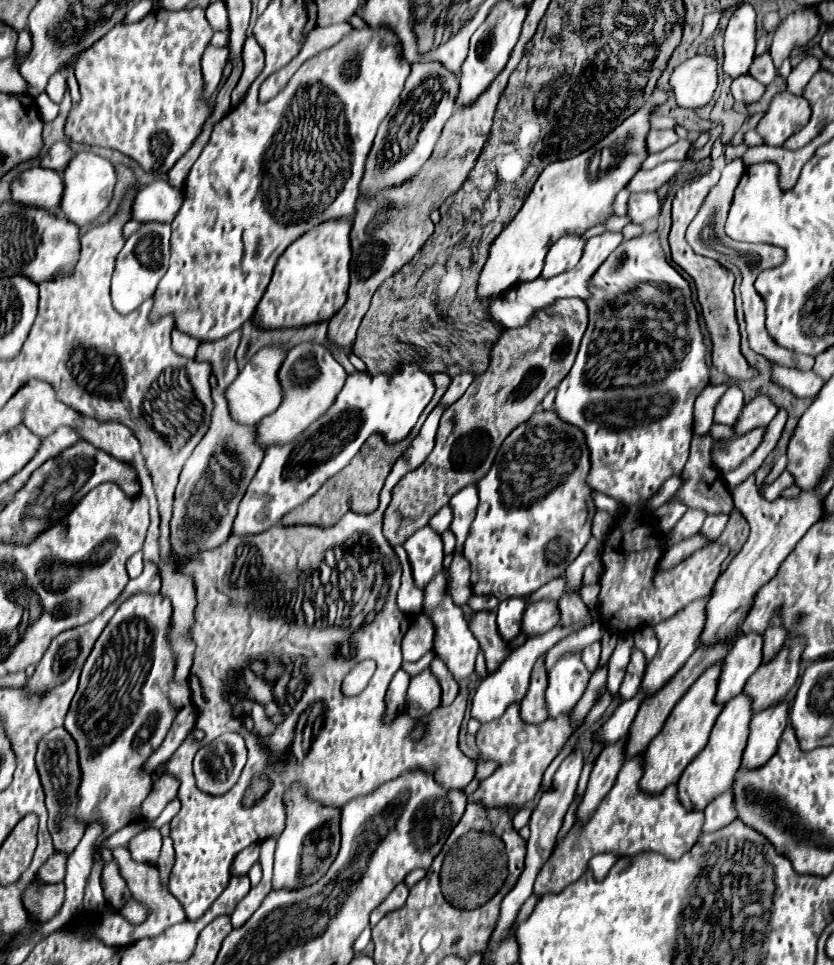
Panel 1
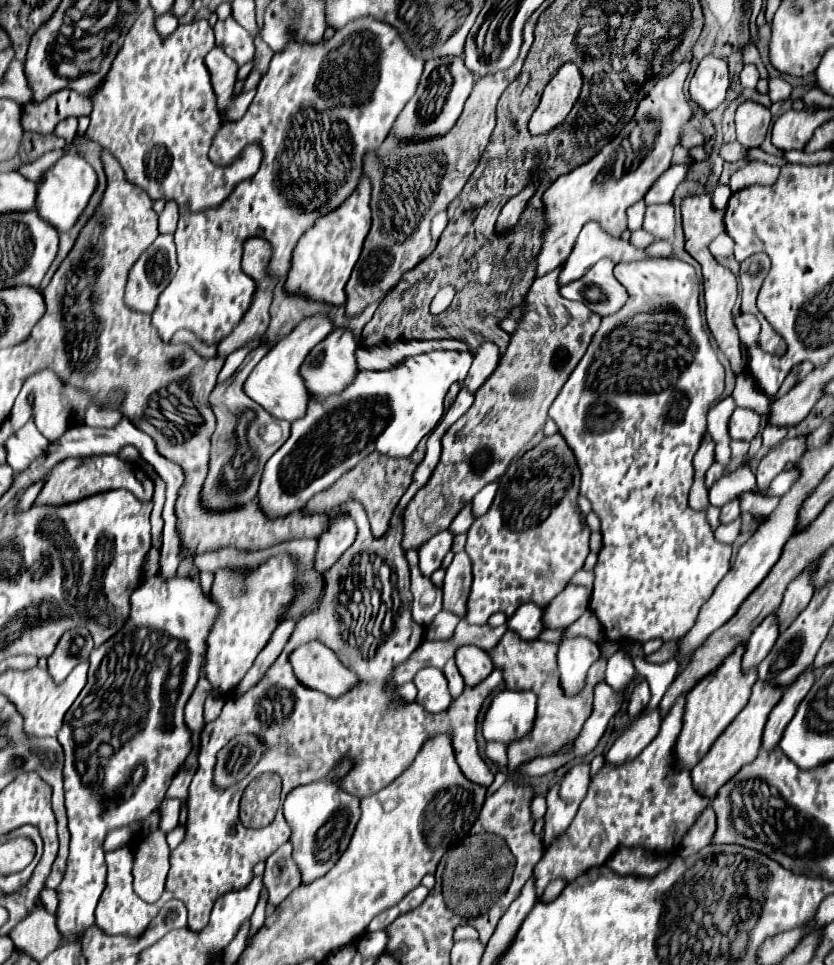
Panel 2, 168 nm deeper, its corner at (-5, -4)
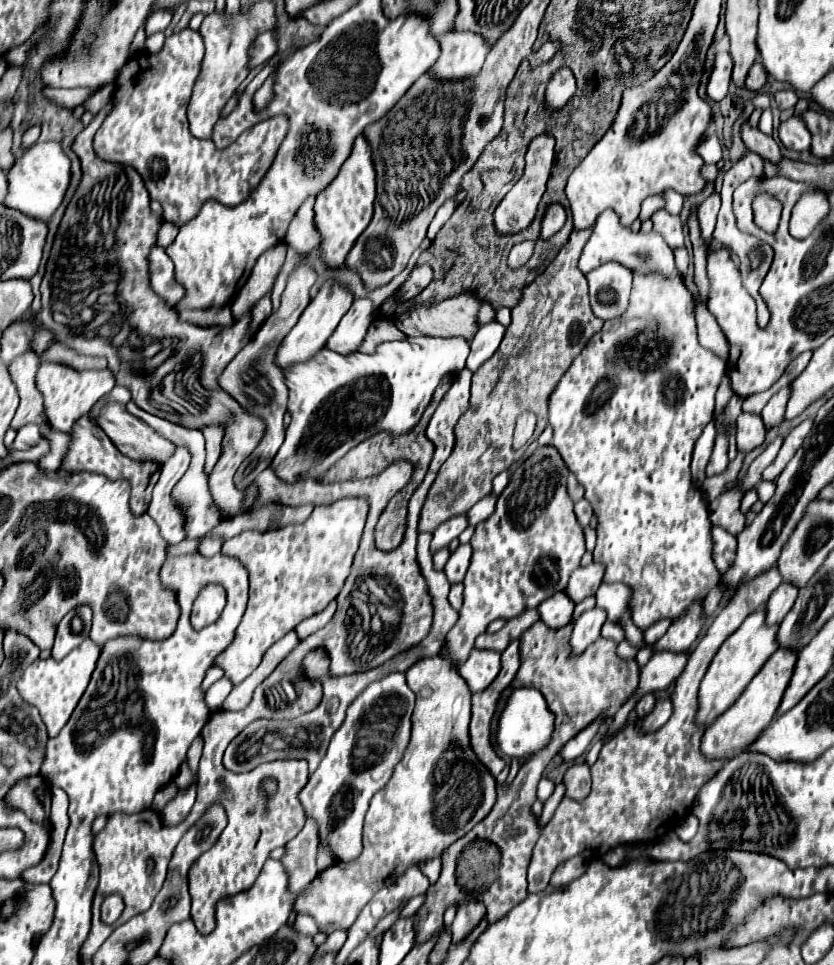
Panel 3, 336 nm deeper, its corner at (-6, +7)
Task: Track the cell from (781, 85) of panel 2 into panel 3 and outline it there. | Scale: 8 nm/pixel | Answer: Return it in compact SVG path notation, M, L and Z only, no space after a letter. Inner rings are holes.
M782 90L782 92L776 92L774 96L776 104L780 110L788 110L788 108L794 108L796 102L798 102L798 96L794 90Z

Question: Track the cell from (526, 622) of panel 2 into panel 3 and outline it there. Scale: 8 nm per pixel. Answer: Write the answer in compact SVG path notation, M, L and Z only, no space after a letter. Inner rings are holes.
M558 592L552 598L548 598L546 602L542 602L542 606L538 606L540 620L550 628L562 628L572 622L574 606L576 604L568 598L568 594Z

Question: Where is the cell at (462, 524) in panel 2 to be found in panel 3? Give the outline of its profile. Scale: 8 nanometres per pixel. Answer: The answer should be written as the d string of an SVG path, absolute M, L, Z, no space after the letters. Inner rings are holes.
M488 494L486 498L478 500L478 502L468 510L468 514L470 514L470 526L476 526L478 522L484 522L484 520L494 512L496 500L498 500L498 498L496 498L494 494Z

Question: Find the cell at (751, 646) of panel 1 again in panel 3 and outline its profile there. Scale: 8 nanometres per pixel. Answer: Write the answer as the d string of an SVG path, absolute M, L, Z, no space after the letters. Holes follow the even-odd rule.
M782 582L768 600L768 624L780 624L782 618L790 612L794 606L794 600L798 596L798 586Z

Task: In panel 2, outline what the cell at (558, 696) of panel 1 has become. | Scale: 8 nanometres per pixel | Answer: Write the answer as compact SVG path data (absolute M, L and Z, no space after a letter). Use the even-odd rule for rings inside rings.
M575 637L573 641L563 641L559 645L557 665L561 673L561 689L567 697L583 691L589 667L599 659L599 655L597 643L585 637Z

